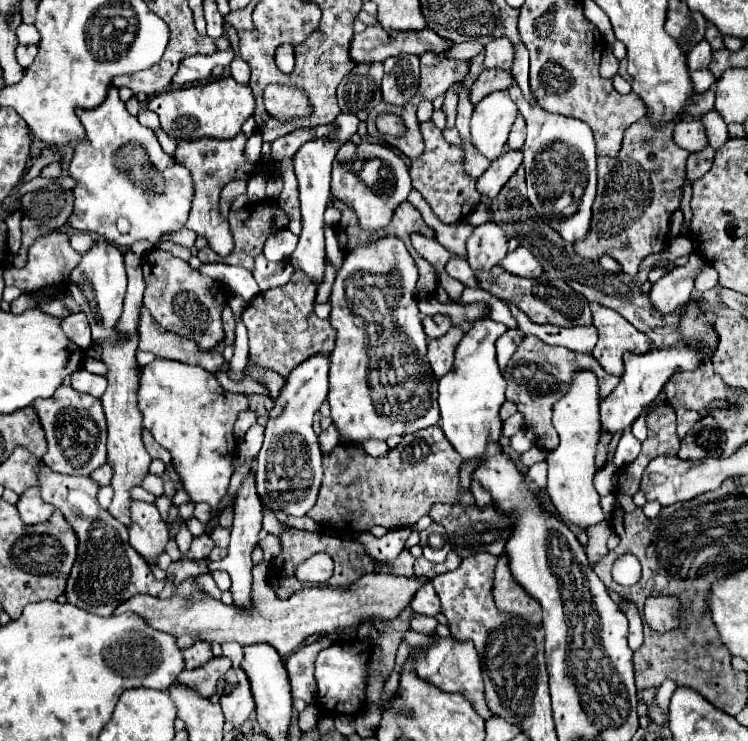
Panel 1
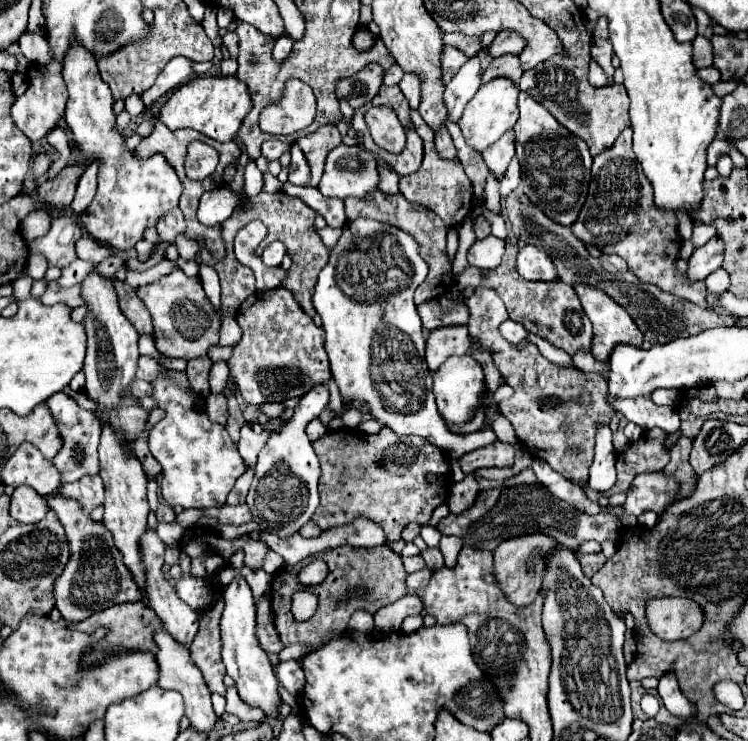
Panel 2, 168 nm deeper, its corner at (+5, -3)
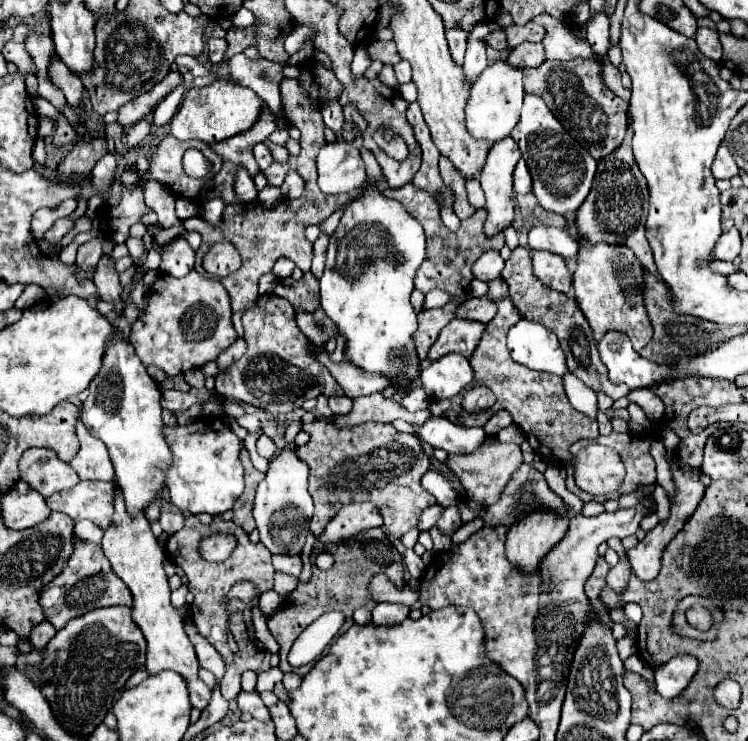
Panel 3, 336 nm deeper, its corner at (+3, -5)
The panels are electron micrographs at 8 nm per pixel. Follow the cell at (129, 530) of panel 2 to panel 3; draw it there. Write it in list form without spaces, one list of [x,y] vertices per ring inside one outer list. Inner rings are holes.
[[[116,491],[114,519],[112,519],[110,529],[104,533],[102,551],[112,565],[112,571],[126,583],[126,587],[130,589],[130,593],[134,597],[132,619],[142,629],[142,633],[148,641],[148,661],[146,661],[148,673],[156,675],[156,673],[166,671],[166,669],[182,673],[182,677],[186,679],[188,689],[190,689],[192,705],[202,711],[208,705],[212,692],[198,679],[198,667],[196,667],[198,659],[196,659],[192,643],[188,641],[188,637],[184,633],[184,627],[182,627],[184,619],[182,619],[180,611],[174,609],[170,603],[168,577],[166,577],[164,567],[162,567],[166,553],[164,553],[162,545],[158,545],[156,537],[152,535],[148,519],[144,515],[138,515],[136,519],[132,519],[126,513],[124,499],[122,499],[120,491]]]

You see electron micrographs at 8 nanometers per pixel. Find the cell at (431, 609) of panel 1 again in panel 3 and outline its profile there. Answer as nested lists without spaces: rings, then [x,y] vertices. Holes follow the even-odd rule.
[[[378,603],[372,609],[372,623],[376,625],[396,625],[408,617],[410,609],[398,603]]]

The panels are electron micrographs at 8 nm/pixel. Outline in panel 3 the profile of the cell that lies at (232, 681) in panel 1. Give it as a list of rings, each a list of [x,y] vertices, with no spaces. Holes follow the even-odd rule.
[[[240,691],[240,695],[236,699],[238,699],[240,711],[248,711],[258,721],[270,721],[270,713],[268,713],[266,705],[262,703],[262,699],[260,699],[260,695],[256,691],[252,691],[252,693]]]

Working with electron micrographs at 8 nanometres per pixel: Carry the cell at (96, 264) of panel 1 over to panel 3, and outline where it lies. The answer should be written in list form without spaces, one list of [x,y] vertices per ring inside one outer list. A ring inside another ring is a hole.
[[[116,331],[110,339],[100,373],[90,383],[90,395],[82,403],[84,427],[104,441],[110,451],[110,459],[116,473],[116,485],[122,491],[126,511],[136,517],[148,509],[148,505],[160,497],[166,485],[166,471],[172,463],[172,451],[164,439],[160,385],[146,373],[134,347],[126,343]]]

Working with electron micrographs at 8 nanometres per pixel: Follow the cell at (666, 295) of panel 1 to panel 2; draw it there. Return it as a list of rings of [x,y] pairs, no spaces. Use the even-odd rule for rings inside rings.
[[[718,237],[710,239],[704,247],[694,249],[692,257],[688,259],[686,279],[688,281],[702,281],[712,271],[716,271],[722,263],[722,241]]]

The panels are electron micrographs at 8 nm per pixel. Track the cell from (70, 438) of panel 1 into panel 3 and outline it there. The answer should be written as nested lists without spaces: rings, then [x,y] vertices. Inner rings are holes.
[[[78,421],[76,431],[78,431],[78,439],[80,439],[80,451],[70,461],[74,471],[80,475],[80,479],[112,481],[114,479],[112,463],[108,459],[108,449],[104,447],[104,443],[100,443],[100,439],[96,439],[96,437],[88,435],[82,421]]]

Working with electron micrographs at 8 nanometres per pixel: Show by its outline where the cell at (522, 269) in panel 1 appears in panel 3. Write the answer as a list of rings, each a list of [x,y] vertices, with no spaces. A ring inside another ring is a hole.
[[[530,251],[530,257],[534,263],[534,275],[544,285],[566,295],[572,291],[572,275],[566,267],[566,261],[560,255],[554,255],[550,251]],[[568,277],[570,277],[570,283],[568,283]]]

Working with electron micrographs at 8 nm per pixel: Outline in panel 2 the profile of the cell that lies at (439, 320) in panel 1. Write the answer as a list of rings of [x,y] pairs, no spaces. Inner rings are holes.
[[[436,297],[432,301],[422,303],[418,307],[418,313],[420,313],[424,329],[428,329],[428,331],[434,331],[438,327],[468,323],[466,303],[454,303],[448,297]]]

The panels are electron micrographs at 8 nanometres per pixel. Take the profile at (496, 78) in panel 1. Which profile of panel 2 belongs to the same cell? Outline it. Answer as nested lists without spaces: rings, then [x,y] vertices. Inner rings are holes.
[[[502,55],[498,59],[492,59],[488,69],[482,73],[482,83],[492,81],[492,77],[506,77],[506,79],[518,83],[522,77],[520,59],[514,55]]]

